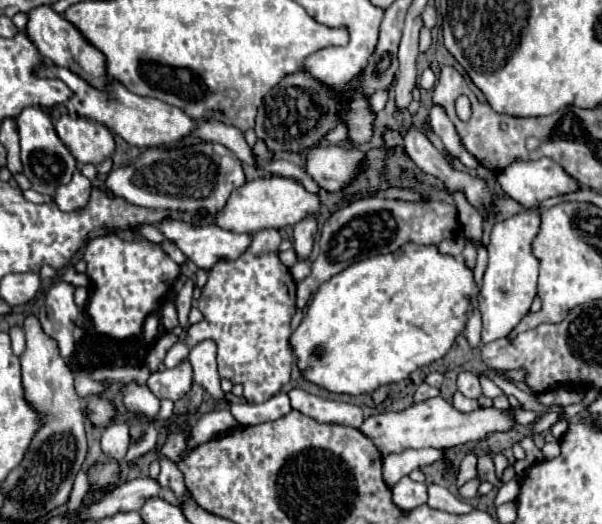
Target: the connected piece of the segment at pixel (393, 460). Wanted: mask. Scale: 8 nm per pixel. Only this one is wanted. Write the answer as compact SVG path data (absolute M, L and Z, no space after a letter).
M422 448L422 450L404 450L400 454L388 454L382 460L382 478L390 488L394 488L394 484L402 476L408 476L412 470L422 468L424 464L432 464L440 460L444 452L446 450L438 450L438 448Z

